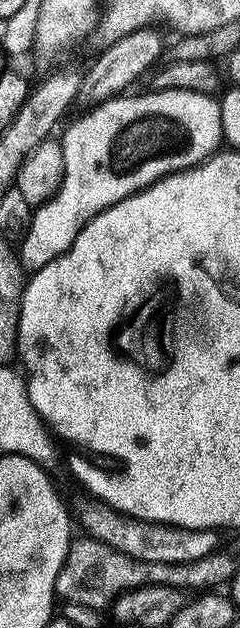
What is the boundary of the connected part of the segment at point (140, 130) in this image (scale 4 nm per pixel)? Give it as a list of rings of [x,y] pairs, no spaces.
[[[185,89],[148,90],[146,94],[98,102],[62,128],[65,177],[55,196],[34,208],[29,229],[21,236],[17,256],[24,272],[39,271],[61,257],[73,245],[77,233],[100,211],[165,175],[194,167],[220,150],[224,137],[218,98]]]

